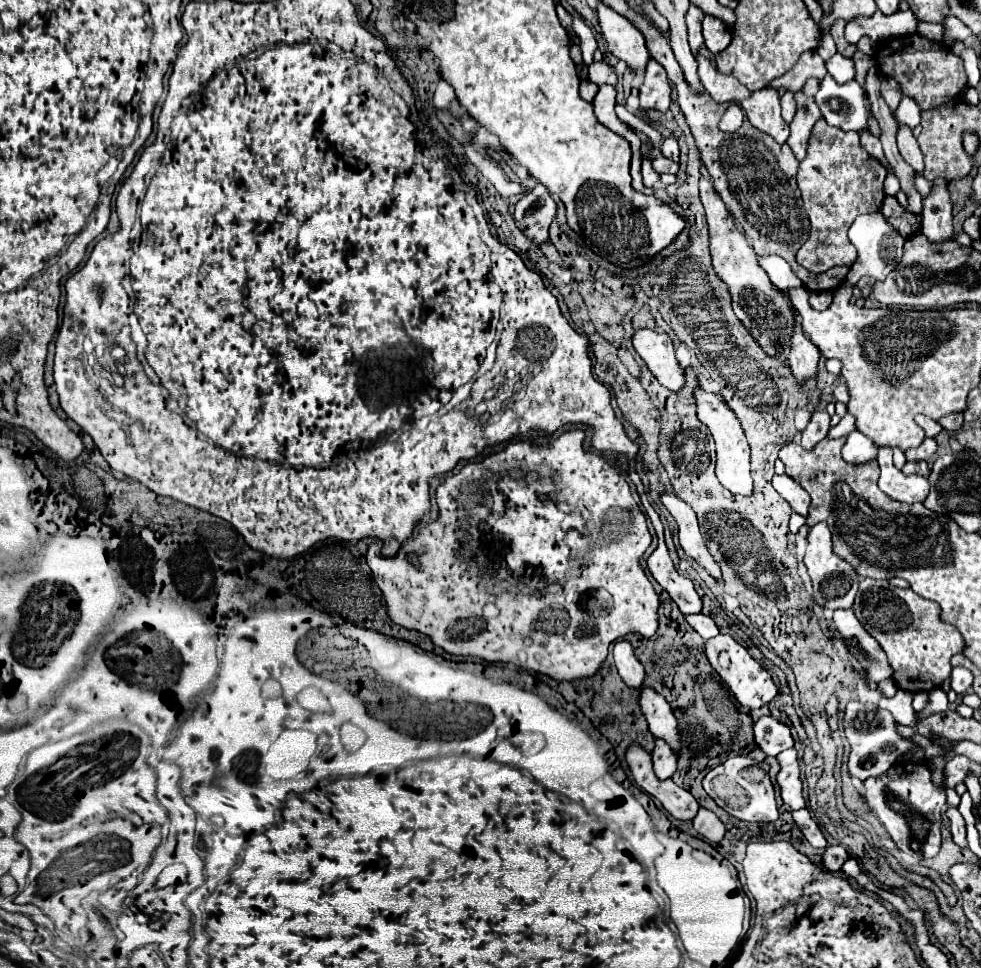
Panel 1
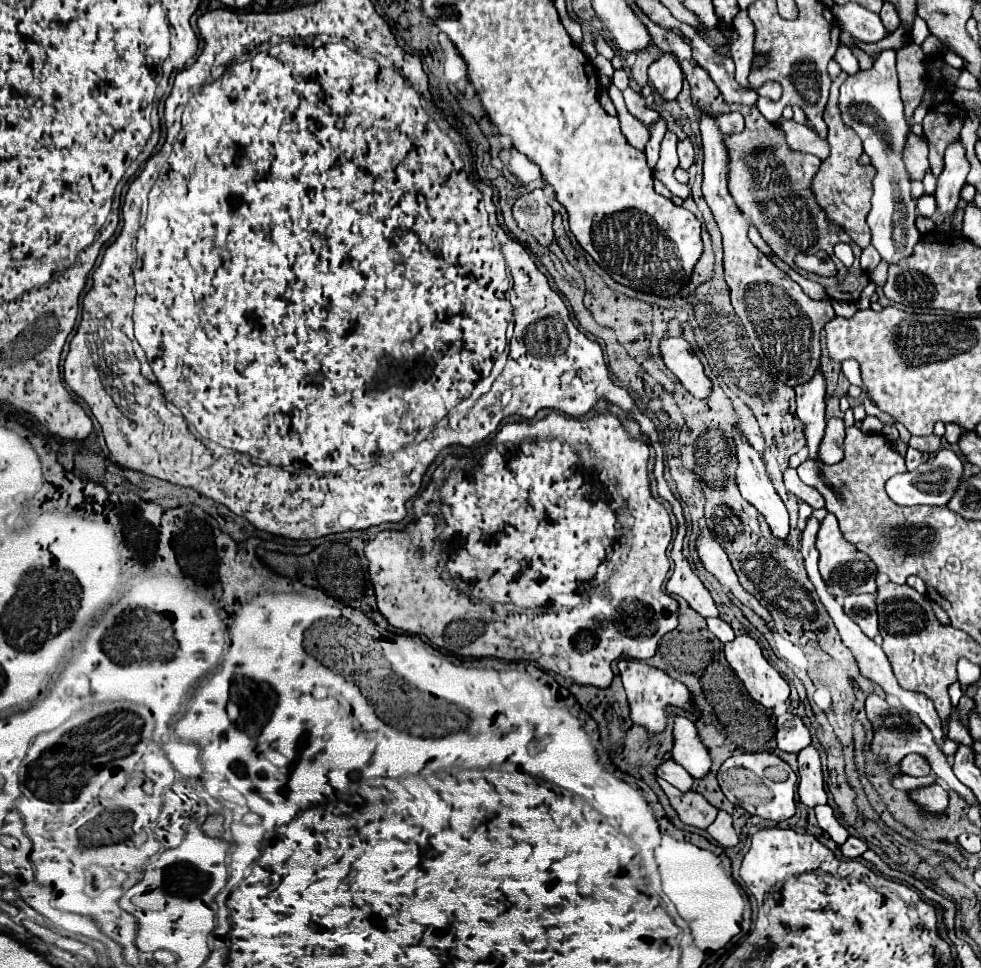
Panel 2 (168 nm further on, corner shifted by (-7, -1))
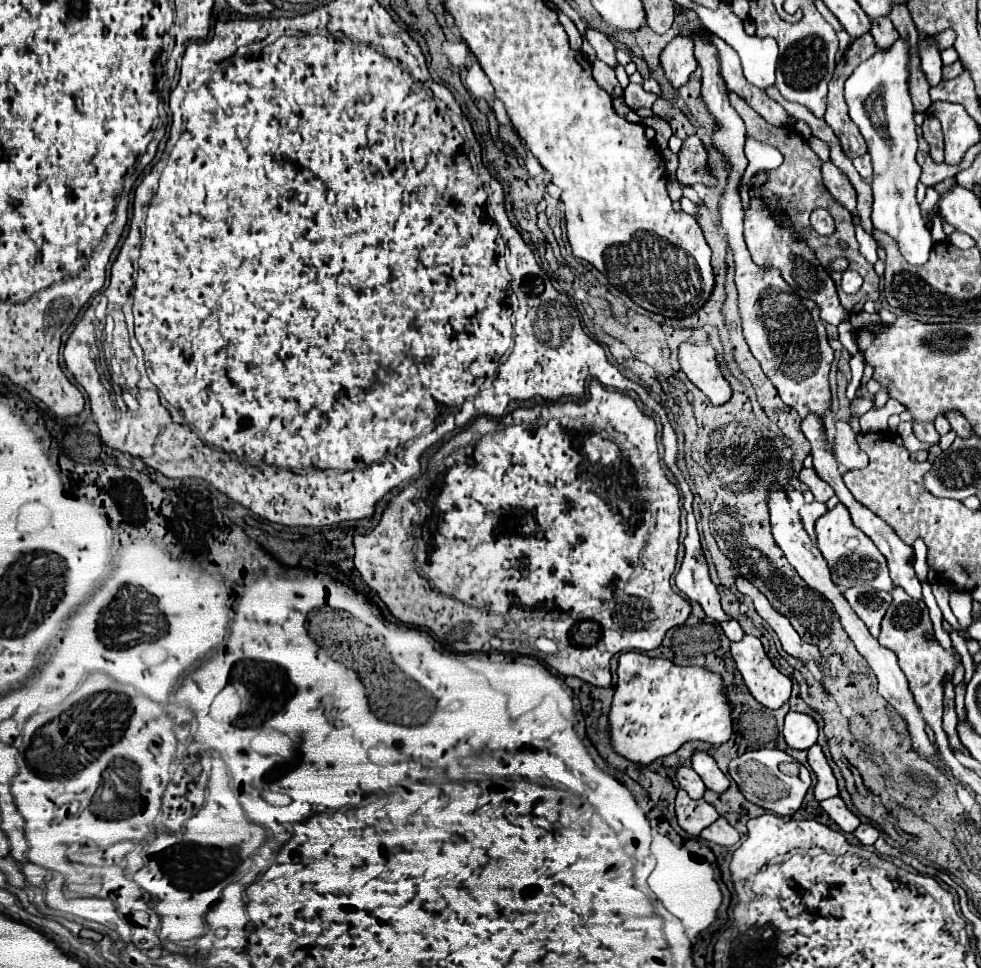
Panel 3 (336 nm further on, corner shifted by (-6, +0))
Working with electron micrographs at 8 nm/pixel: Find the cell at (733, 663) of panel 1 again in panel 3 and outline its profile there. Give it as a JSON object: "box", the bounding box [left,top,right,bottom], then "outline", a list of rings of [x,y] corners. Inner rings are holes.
{"box":[732,636,792,710],"outline":[[[744,636],[742,642],[732,644],[732,656],[750,694],[762,706],[776,710],[788,702],[792,680],[774,668],[756,636]]]}

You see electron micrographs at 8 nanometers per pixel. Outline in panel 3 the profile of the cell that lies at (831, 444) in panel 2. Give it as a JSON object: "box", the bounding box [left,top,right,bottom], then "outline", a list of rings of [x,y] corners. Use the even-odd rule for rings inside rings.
{"box":[836,420,868,470],"outline":[[[842,420],[836,422],[836,460],[850,470],[864,468],[868,464],[866,454],[858,448],[856,432],[850,428],[848,422]]]}

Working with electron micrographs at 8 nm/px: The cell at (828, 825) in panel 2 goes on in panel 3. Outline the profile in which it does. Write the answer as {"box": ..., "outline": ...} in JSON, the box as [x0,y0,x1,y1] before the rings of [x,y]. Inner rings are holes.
{"box":[820,796,860,834],"outline":[[[832,796],[832,798],[826,798],[824,802],[820,802],[820,806],[830,814],[830,818],[842,828],[842,832],[850,834],[858,828],[860,824],[860,818],[846,806],[846,802],[840,798],[840,796]]]}

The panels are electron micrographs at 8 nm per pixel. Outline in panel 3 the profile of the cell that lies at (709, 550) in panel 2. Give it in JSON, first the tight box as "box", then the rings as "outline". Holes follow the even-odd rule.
{"box":[736,576,820,664],"outline":[[[742,576],[736,578],[736,586],[738,586],[738,590],[740,590],[744,596],[748,596],[748,598],[754,602],[754,608],[756,608],[758,614],[774,628],[774,632],[778,634],[778,638],[780,638],[780,642],[782,642],[782,648],[784,648],[790,656],[798,658],[798,660],[804,662],[804,664],[808,664],[808,662],[818,662],[818,660],[820,660],[820,650],[818,650],[818,646],[802,640],[802,638],[798,636],[798,632],[792,628],[792,624],[788,622],[788,618],[782,616],[778,610],[774,610],[772,604],[768,602],[768,598],[766,598],[758,588],[754,588],[754,586],[752,586],[746,578],[742,578]]]}

